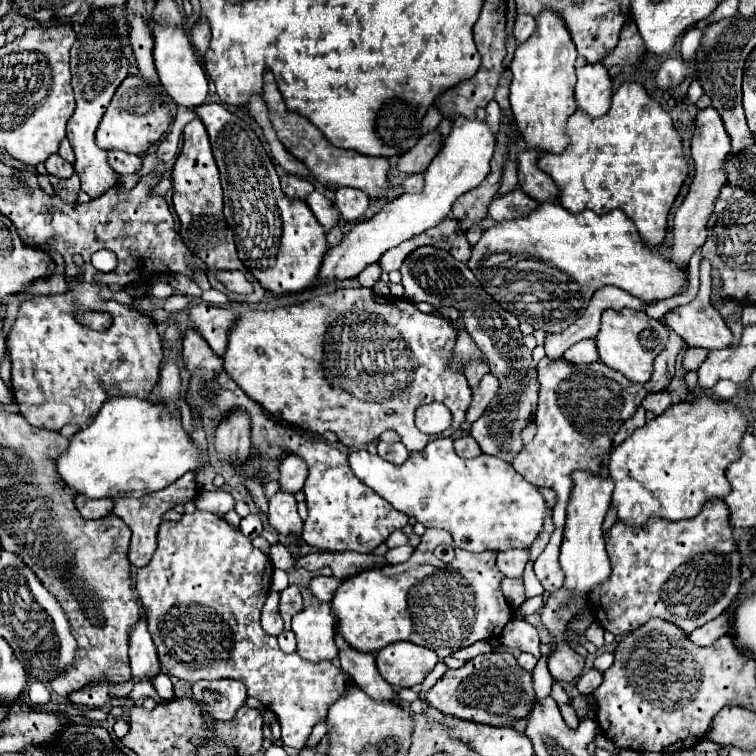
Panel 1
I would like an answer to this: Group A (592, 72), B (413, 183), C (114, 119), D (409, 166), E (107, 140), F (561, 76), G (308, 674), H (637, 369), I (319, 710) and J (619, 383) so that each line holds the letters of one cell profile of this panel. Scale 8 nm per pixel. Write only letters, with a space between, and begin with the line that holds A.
A
B
C E
D
F
G I
H
J

